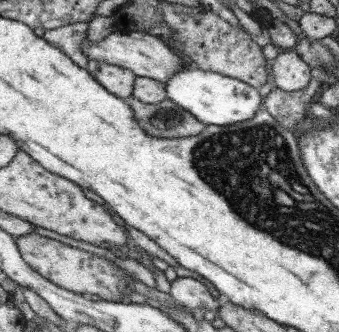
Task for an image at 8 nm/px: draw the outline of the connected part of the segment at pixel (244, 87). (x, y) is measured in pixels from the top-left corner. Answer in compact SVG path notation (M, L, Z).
M195 67L179 69L173 75L169 75L169 79L163 83L166 99L177 104L204 126L226 126L249 120L256 113L260 103L258 88L253 88L236 78Z

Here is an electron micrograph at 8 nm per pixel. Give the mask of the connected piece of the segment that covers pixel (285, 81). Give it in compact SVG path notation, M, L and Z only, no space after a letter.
M294 50L277 54L271 61L271 74L275 86L284 91L300 91L311 87L311 68Z

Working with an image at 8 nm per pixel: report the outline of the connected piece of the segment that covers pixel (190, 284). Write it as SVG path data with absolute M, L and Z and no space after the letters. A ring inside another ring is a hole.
M176 277L169 284L169 294L173 300L187 309L205 308L217 313L217 308L223 301L211 296L205 285L191 277Z

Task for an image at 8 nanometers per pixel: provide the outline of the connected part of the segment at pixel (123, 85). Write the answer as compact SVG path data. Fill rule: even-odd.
M88 61L85 70L105 90L113 93L117 98L126 99L133 90L134 74L117 65Z

